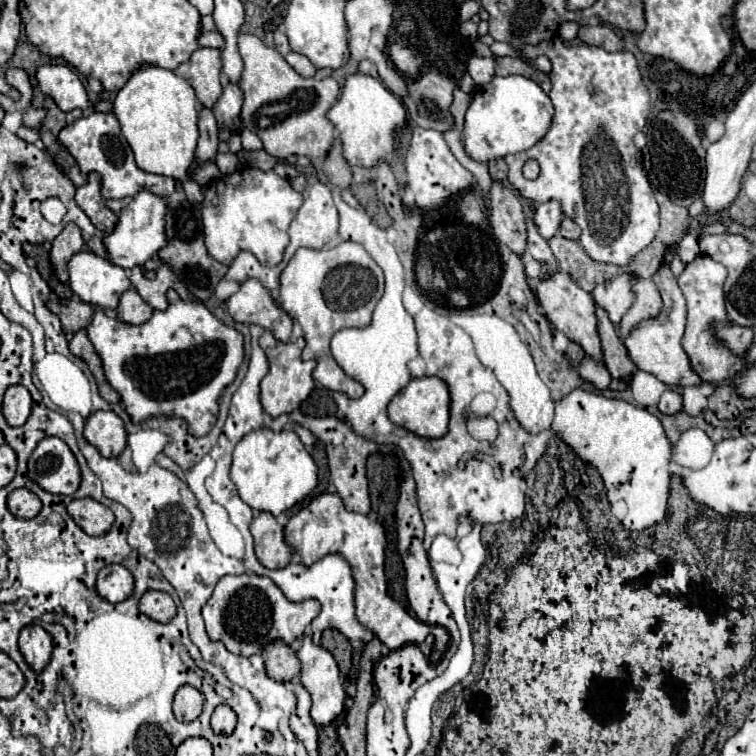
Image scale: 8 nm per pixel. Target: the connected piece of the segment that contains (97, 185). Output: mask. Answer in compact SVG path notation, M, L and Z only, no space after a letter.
M97 172L87 174L87 182L83 186L79 186L75 192L75 202L89 216L89 220L93 224L107 224L107 226L97 226L101 232L105 232L105 234L113 232L113 228L117 224L117 216L103 206L101 180L99 180Z

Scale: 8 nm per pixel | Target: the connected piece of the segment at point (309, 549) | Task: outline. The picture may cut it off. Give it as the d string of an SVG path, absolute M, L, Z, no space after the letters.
M321 494L311 500L309 506L301 508L285 526L285 542L293 552L299 554L299 562L303 566L311 566L327 554L343 556L353 572L355 580L355 614L361 626L373 632L389 650L403 648L407 644L421 646L429 634L435 636L431 646L431 662L437 662L449 644L449 634L443 626L429 626L411 616L399 602L387 596L387 580L385 580L385 532L378 521L377 514L371 510L367 516L349 512L343 506L339 494Z

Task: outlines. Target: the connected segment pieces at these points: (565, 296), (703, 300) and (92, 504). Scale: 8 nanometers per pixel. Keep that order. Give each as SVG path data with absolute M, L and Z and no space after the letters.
M555 274L553 278L541 280L537 284L537 298L557 332L563 332L569 340L577 342L585 350L585 354L595 362L603 362L601 338L597 334L597 314L595 314L595 306L589 292L581 290L577 282L573 282L567 274Z
M699 254L689 266L685 266L683 274L677 278L679 288L687 300L687 328L683 336L683 350L689 356L693 372L711 386L719 386L731 376L731 368L735 364L735 356L723 348L715 338L713 338L713 324L715 322L729 322L725 304L723 304L723 282L727 278L725 266L715 262L713 258Z
M77 498L71 500L67 512L75 520L75 524L91 536L101 536L113 524L113 512L93 498Z

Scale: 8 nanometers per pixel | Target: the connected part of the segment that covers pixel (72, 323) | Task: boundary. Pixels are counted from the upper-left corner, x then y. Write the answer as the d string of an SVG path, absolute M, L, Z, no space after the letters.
M53 298L47 302L47 308L59 316L63 332L65 334L73 334L77 330L83 330L89 326L89 318L93 316L93 306L81 302L81 300L61 300L61 298Z

